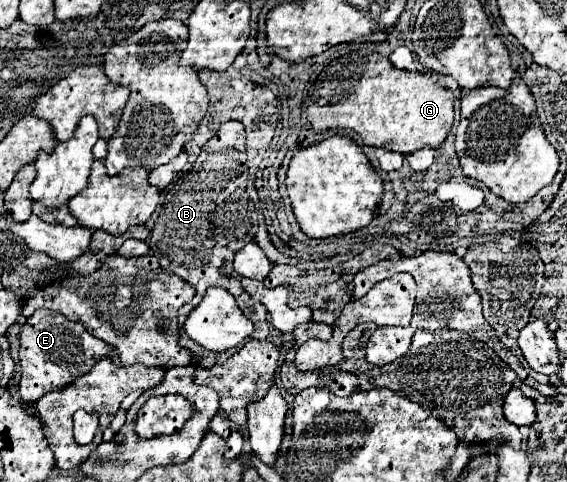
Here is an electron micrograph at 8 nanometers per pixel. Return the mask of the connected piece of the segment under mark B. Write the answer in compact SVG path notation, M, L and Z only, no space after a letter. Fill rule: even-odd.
M230 120L222 124L220 130L214 134L214 138L204 144L192 168L186 174L182 174L176 184L168 186L162 192L158 218L150 238L146 240L146 244L150 246L150 252L158 258L160 266L164 270L170 270L172 274L178 274L196 290L195 297L184 304L178 313L179 344L192 352L194 366L202 366L202 368L214 366L223 359L223 355L198 346L186 336L183 323L188 314L200 304L208 288L216 284L220 284L220 287L225 288L235 297L240 310L256 326L256 332L251 334L250 338L266 340L268 336L268 312L260 302L256 302L242 290L240 276L232 270L234 254L256 238L260 220L266 220L264 218L268 216L266 210L270 210L266 202L272 204L272 200L260 200L260 198L252 200L246 190L248 166L246 166L244 142L246 142L246 132L240 122Z

